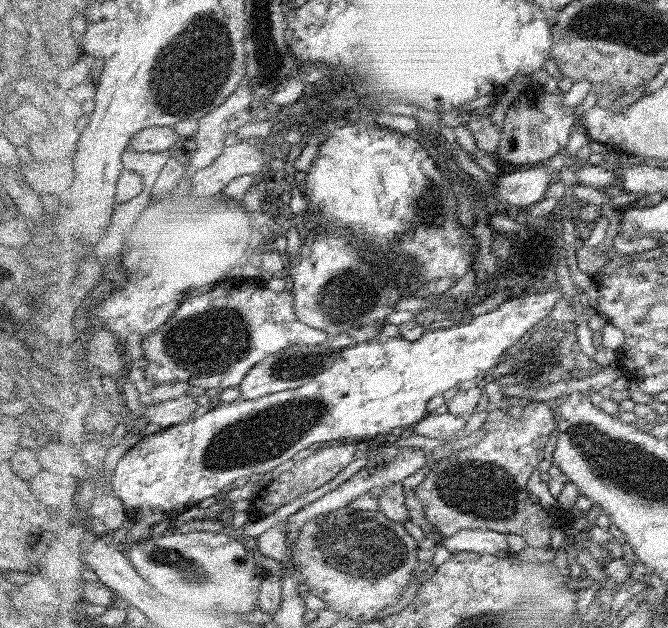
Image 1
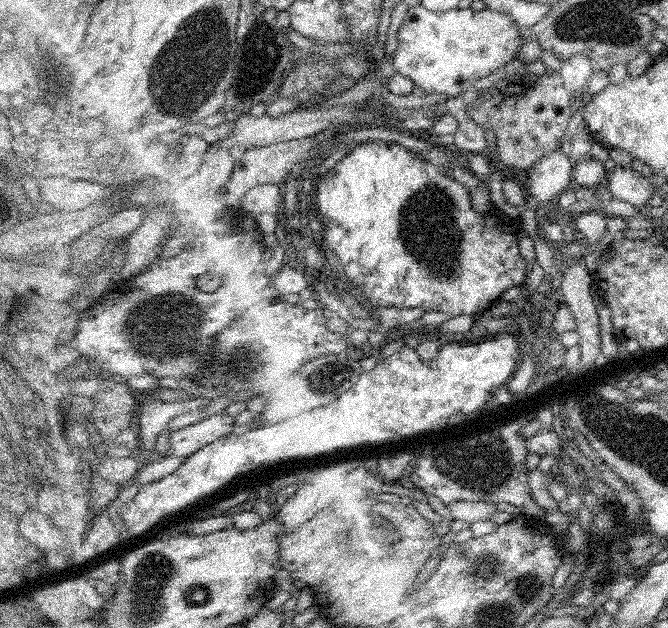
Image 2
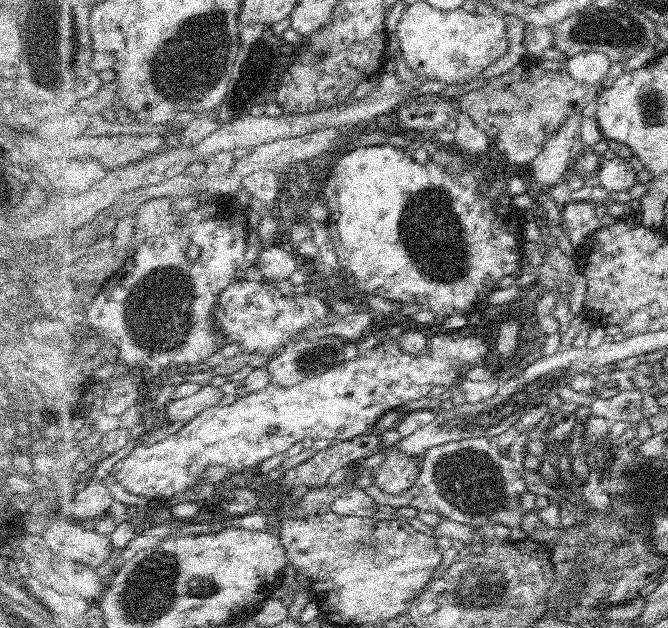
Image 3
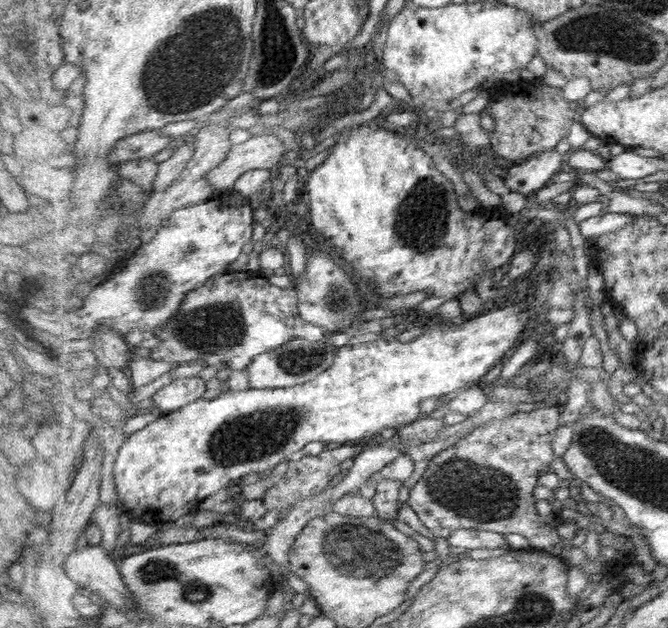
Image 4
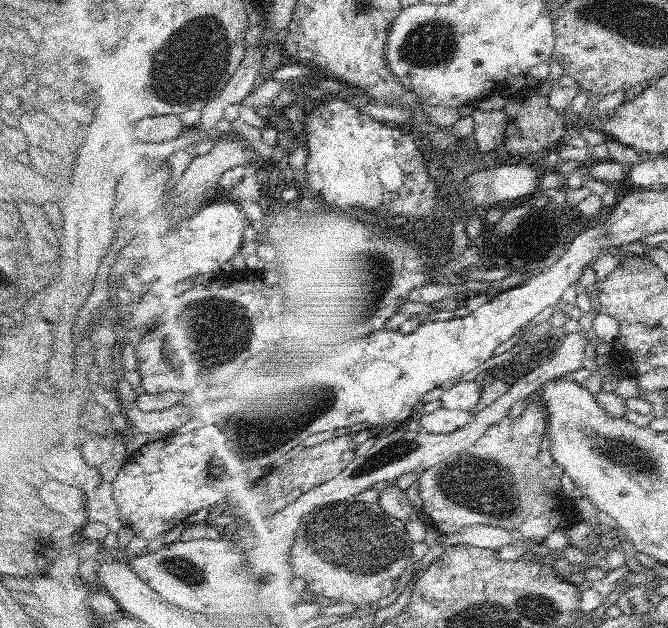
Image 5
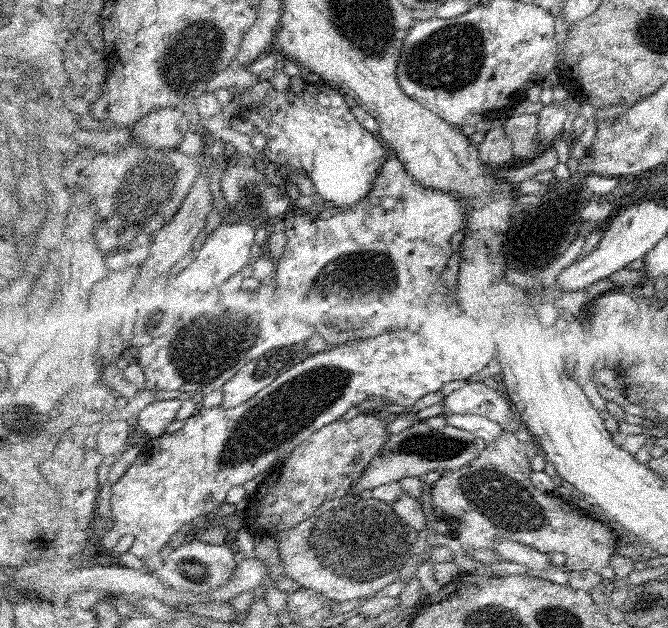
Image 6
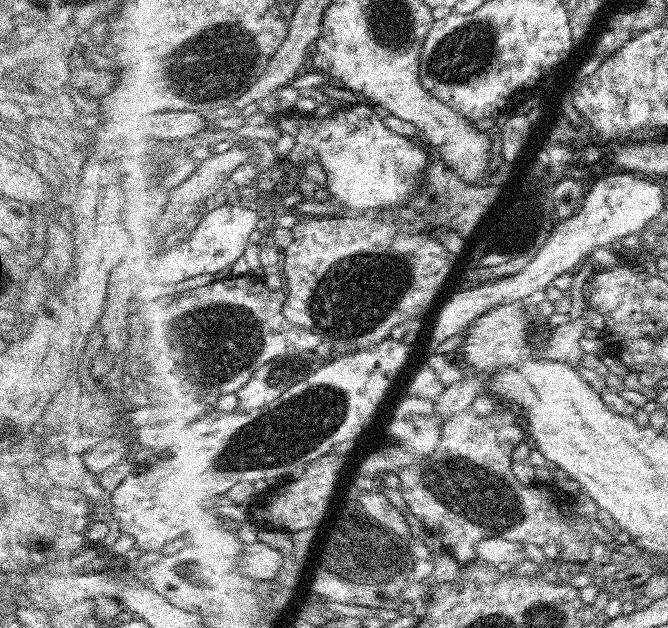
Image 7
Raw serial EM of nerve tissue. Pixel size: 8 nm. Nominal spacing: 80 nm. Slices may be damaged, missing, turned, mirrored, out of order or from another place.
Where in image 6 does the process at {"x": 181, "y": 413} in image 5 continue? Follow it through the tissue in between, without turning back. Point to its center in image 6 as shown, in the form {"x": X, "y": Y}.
{"x": 156, "y": 418}

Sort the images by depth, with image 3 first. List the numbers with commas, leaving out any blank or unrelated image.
3, 2, 4, 1, 5, 7, 6

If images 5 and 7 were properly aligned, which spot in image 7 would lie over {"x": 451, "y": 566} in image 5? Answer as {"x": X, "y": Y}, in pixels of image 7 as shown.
{"x": 459, "y": 582}

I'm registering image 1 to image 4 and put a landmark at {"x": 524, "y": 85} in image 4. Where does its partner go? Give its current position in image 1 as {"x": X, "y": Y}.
{"x": 530, "y": 82}

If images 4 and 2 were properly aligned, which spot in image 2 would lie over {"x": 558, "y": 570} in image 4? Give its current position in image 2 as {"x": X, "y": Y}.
{"x": 552, "y": 546}

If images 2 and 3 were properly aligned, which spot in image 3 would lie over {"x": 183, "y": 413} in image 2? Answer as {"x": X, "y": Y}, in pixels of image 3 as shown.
{"x": 171, "y": 389}

